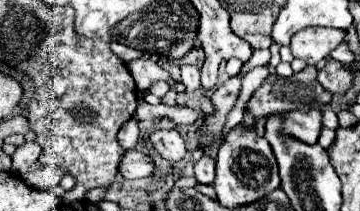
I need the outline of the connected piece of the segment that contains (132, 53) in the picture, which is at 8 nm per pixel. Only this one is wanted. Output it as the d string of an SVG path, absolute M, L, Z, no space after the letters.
M110 43L110 47L112 47L112 51L122 59L122 61L134 61L134 59L138 59L138 57L142 57L144 53L142 51L138 51L138 49L132 49L132 47L126 47L126 45L122 45L122 43Z

